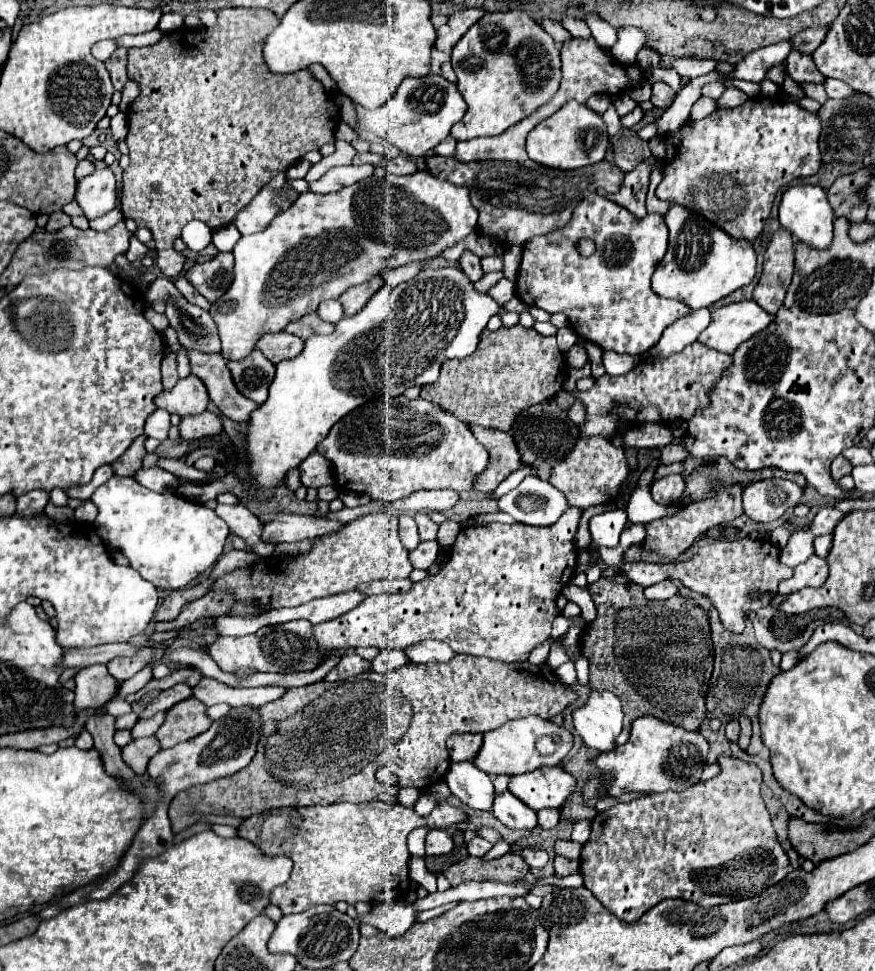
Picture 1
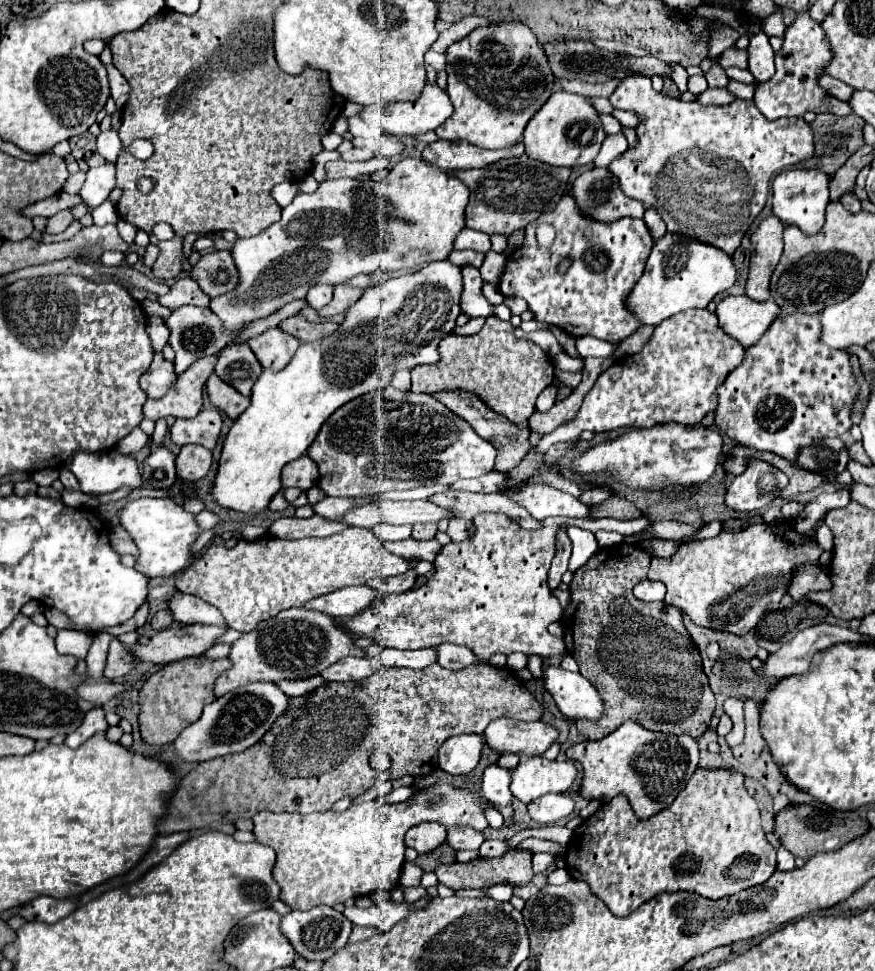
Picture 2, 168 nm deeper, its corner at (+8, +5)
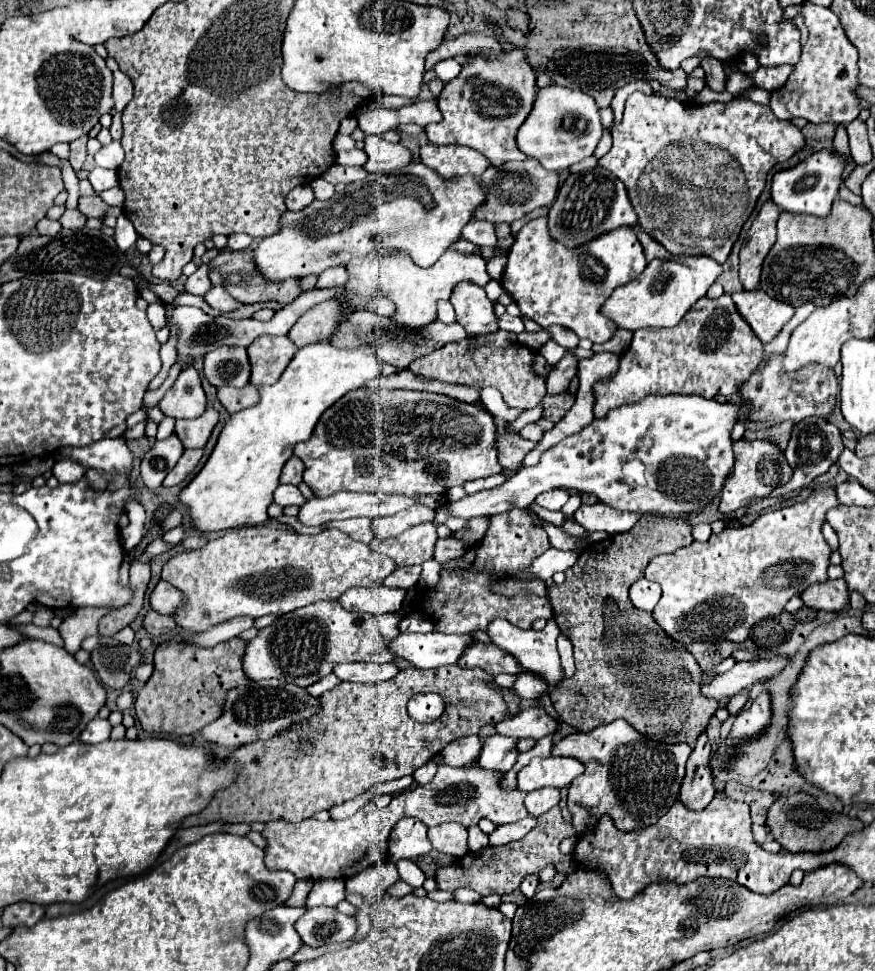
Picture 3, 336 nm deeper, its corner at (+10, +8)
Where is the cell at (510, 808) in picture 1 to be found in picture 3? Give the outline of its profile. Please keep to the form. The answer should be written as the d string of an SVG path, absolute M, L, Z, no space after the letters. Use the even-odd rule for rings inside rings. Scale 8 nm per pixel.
M491 735L481 751L479 767L487 769L487 771L495 771L495 773L507 773L519 755L515 751L515 743L517 743L517 739L513 739L513 737Z

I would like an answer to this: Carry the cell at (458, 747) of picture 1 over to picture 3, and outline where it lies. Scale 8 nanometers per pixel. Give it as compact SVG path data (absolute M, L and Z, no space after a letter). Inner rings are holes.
M477 735L461 737L459 741L451 741L451 745L447 745L443 753L439 753L439 763L451 765L451 767L465 767L477 761L479 753L481 753L481 743Z

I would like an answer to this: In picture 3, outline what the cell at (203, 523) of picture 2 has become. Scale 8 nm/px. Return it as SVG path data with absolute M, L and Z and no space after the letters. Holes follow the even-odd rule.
M177 525L177 527L169 529L169 531L163 535L163 539L165 539L167 543L173 543L173 545L181 543L183 537L185 537L185 527L183 527L183 525Z

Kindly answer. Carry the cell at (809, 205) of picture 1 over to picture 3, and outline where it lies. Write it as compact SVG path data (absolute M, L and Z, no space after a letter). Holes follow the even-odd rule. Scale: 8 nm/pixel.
M817 151L809 155L805 161L791 169L777 171L773 175L771 185L771 199L781 211L799 213L799 215L815 215L815 217L827 217L831 211L831 203L837 197L837 191L841 187L841 173L843 173L843 157L839 157L835 151Z

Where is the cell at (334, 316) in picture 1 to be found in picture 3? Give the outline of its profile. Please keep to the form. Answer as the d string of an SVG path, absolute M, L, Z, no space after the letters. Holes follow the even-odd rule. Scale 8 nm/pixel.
M335 267L335 269L327 269L319 275L317 279L317 289L327 289L327 287L337 287L337 285L345 285L347 281L347 269L345 267Z

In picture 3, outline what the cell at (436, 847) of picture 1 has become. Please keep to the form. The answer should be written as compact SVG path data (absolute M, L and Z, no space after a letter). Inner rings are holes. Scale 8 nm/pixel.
M403 819L395 825L389 839L389 861L395 863L399 859L415 859L433 849L427 827L415 819Z

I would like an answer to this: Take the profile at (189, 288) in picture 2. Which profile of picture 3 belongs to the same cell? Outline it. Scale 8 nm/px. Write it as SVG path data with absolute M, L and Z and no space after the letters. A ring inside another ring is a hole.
M201 265L187 281L185 281L185 291L197 297L203 297L211 289L211 281L207 277L207 265Z

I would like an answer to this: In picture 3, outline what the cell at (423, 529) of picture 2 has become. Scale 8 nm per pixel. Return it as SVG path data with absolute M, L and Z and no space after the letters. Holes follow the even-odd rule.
M421 523L411 529L407 529L403 535L393 539L375 539L371 543L371 549L391 557L397 567L409 567L409 565L421 565L423 561L433 557L433 545L437 541L437 525L435 523Z

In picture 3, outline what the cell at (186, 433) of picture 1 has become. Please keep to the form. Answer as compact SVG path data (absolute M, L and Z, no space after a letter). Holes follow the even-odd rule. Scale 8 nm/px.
M207 409L197 419L179 419L175 425L175 435L181 439L185 447L203 447L219 421L219 413L215 409Z

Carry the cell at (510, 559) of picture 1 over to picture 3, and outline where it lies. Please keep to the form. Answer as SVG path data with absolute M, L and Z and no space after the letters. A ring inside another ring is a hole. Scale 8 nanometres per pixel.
M513 509L503 515L493 515L485 537L469 547L463 557L443 563L437 585L423 597L423 611L433 619L435 631L473 637L475 631L487 631L487 625L497 617L507 619L521 629L531 629L537 619L551 619L553 611L547 597L537 597L533 593L525 593L523 597L505 597L491 591L491 587L501 579L519 579L519 573L549 547L547 533L533 525L527 511Z

